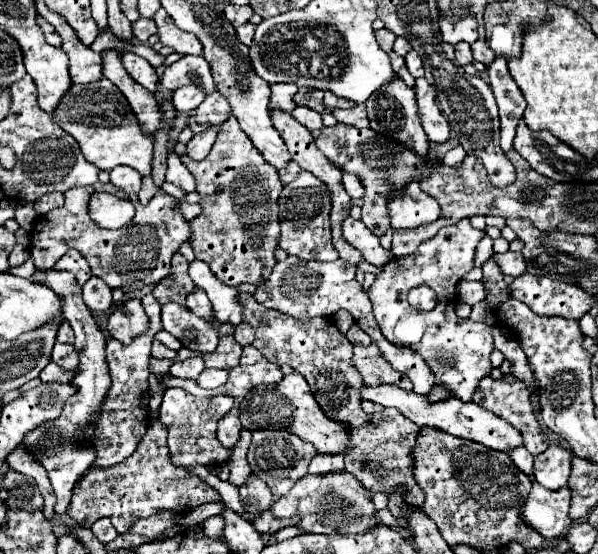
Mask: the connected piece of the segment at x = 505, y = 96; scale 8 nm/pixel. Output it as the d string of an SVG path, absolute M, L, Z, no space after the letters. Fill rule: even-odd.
M497 57L487 67L487 81L499 105L499 119L501 119L501 149L507 153L513 149L513 137L517 121L523 117L525 99L507 69L507 61Z

